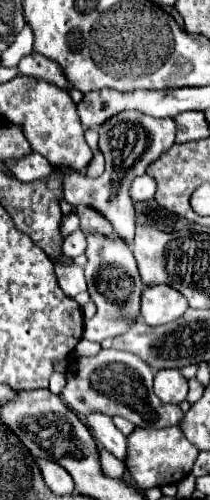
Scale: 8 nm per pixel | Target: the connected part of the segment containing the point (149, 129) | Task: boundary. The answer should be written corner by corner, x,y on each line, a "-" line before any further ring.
125,111
119,113
117,117
111,117
109,121
105,121
105,125
99,127
99,149
105,155
105,173
101,177
87,177
83,173
65,173
63,175
63,197
71,203
71,205
91,205
93,209
97,209
101,215
105,215
111,223
115,233
119,233
127,243
133,241
135,235
135,209
133,209
133,201
129,197
129,185
133,183
135,177
145,173
145,167
149,163
153,163
153,159
157,159
165,149
169,149
175,141
175,133
177,133
177,125
173,119
153,119
147,115
141,115
137,111

